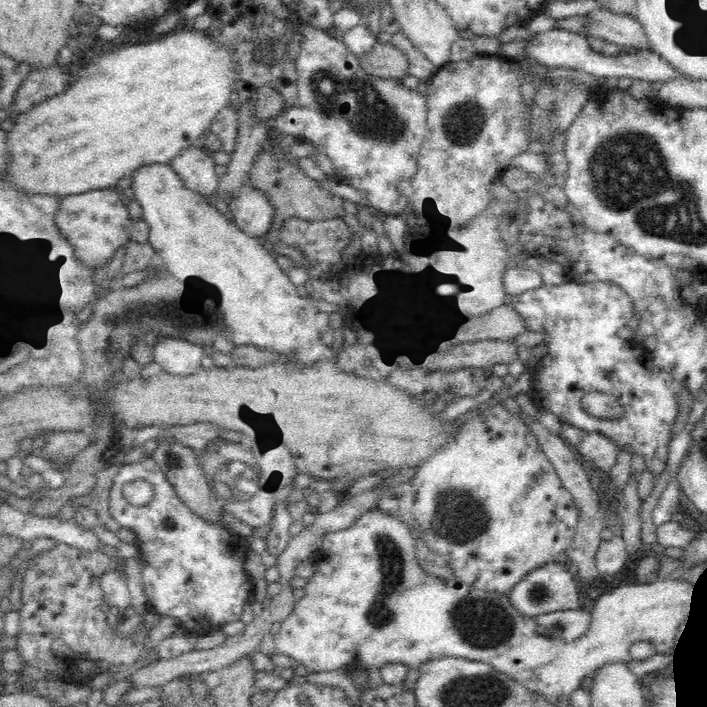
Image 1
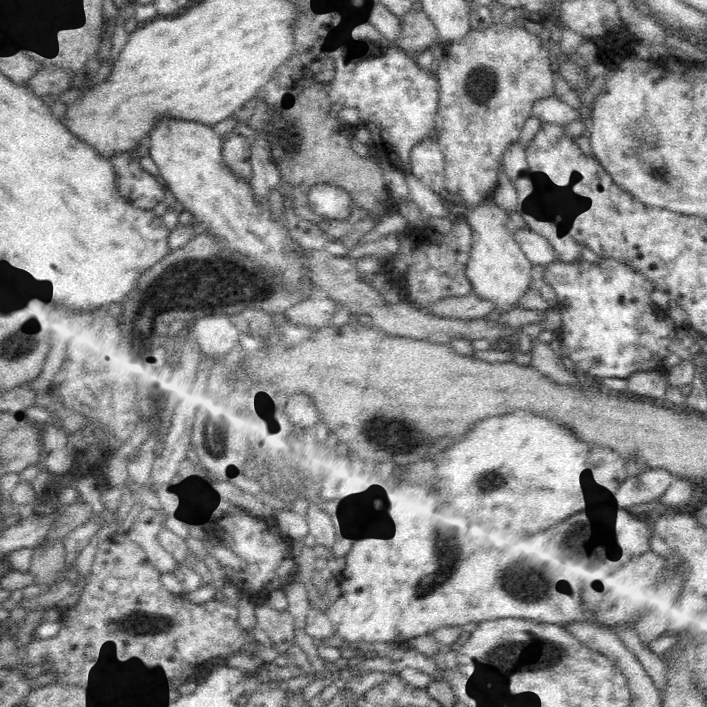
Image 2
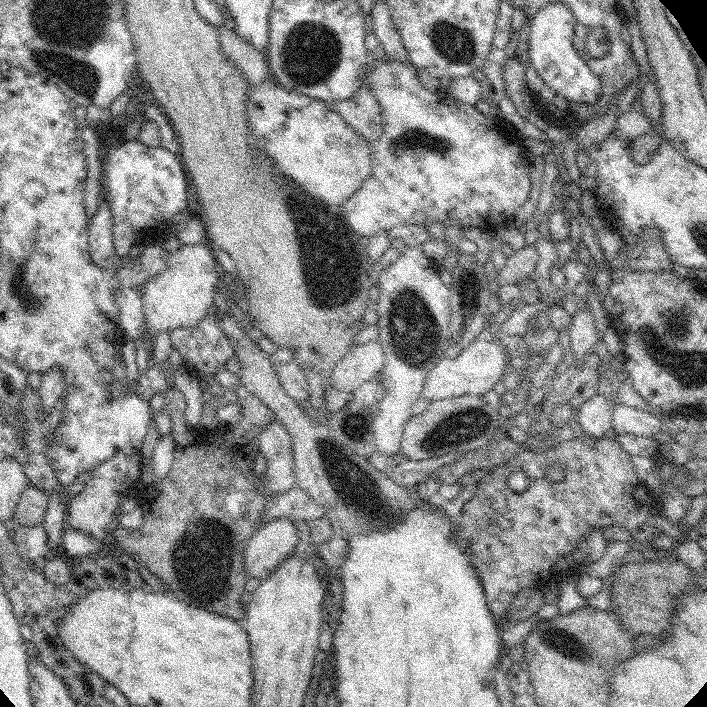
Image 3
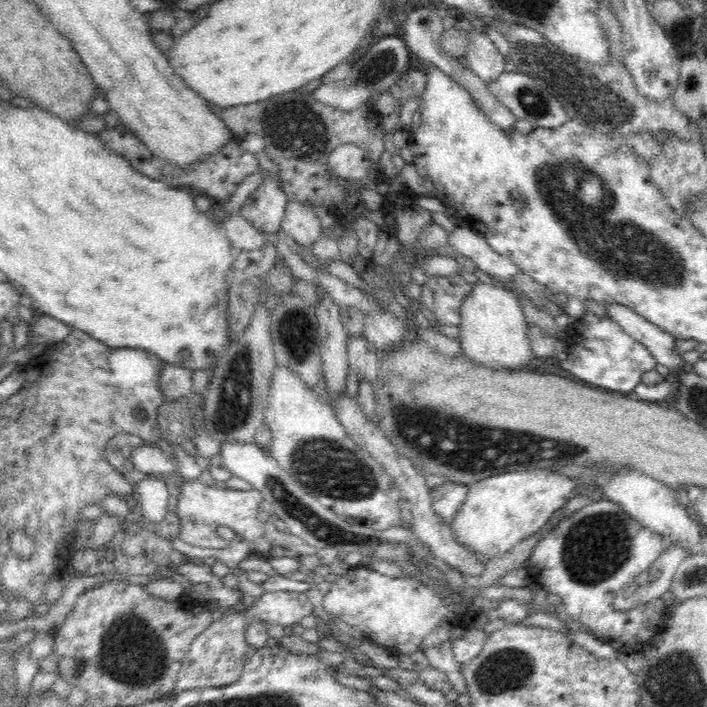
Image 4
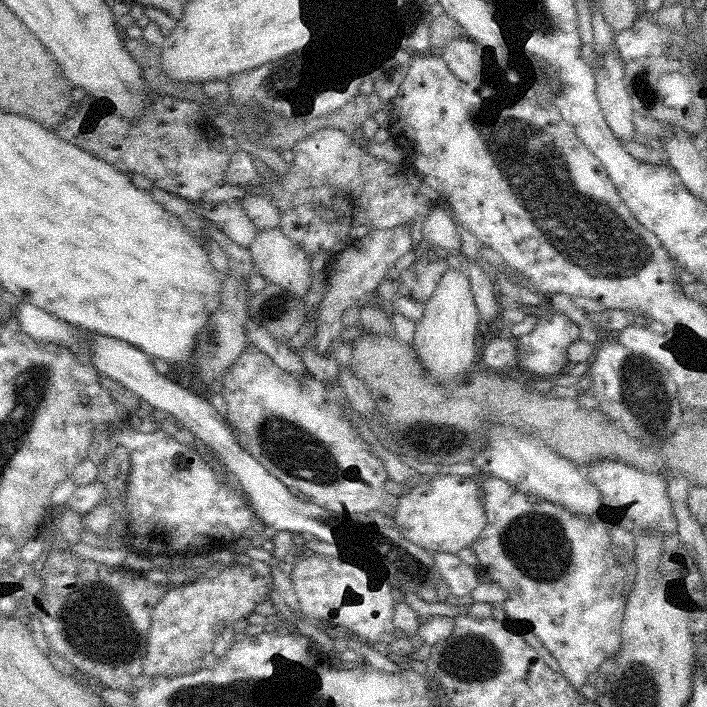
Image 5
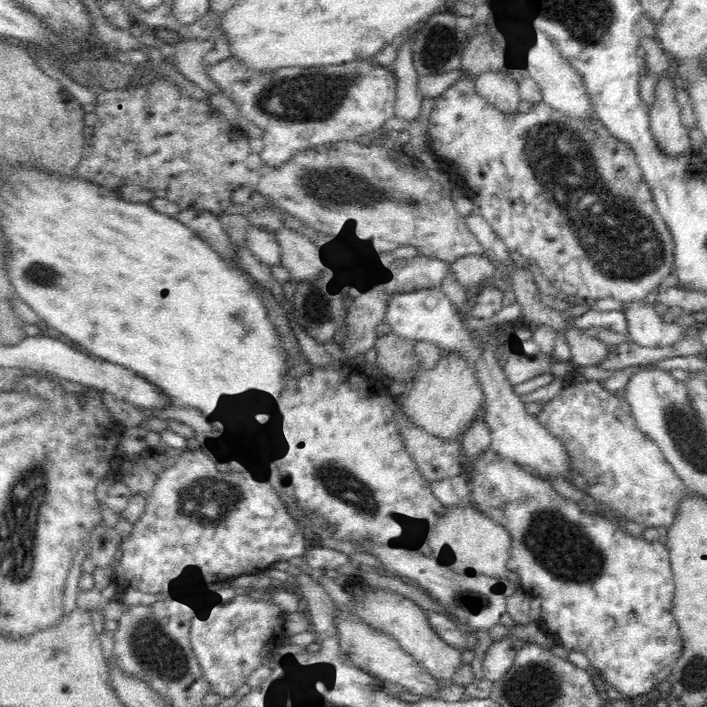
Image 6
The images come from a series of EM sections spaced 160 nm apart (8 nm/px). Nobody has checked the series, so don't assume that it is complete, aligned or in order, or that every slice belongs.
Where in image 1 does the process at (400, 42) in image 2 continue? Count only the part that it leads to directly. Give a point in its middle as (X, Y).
(385, 61)

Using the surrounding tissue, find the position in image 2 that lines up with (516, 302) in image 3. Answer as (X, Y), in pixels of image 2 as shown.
(273, 549)

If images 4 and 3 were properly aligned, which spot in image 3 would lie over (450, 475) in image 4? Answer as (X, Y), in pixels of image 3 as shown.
(344, 226)

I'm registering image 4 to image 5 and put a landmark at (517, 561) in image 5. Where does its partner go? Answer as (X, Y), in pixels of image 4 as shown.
(565, 566)

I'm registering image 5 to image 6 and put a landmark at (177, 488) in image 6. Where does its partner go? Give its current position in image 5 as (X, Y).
(141, 458)

